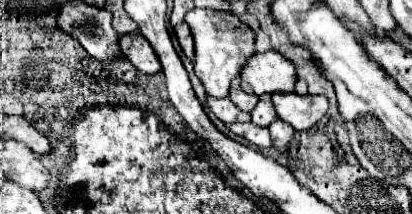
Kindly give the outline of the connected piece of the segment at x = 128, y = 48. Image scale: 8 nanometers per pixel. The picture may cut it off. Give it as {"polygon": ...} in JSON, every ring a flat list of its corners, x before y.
{"polygon":[[128,33,120,37,120,49,124,57,144,75,154,75,160,71,160,61,154,53,154,49,144,41,140,33]]}

